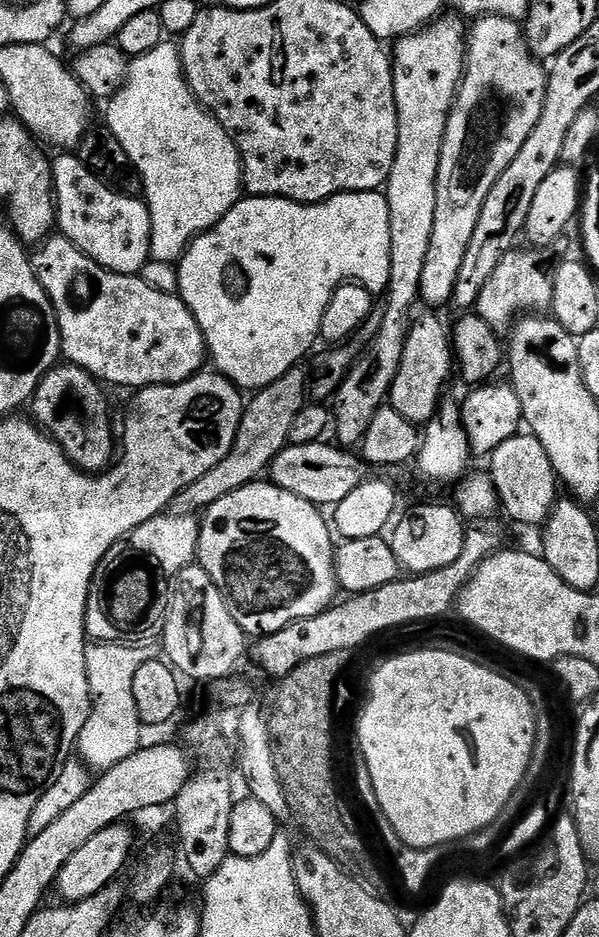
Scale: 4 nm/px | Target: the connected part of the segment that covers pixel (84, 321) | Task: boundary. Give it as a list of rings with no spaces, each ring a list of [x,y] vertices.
[[[53,234],[49,236],[47,240],[43,241],[43,243],[31,253],[31,258],[32,268],[36,272],[38,282],[46,290],[46,294],[50,298],[50,302],[56,311],[58,326],[60,327],[60,350],[63,359],[67,361],[67,363],[86,370],[90,375],[96,377],[97,380],[103,382],[105,385],[117,384],[120,388],[133,388],[133,390],[153,388],[155,384],[180,384],[183,380],[189,380],[191,376],[197,375],[197,373],[205,367],[206,345],[204,335],[198,326],[198,322],[194,318],[194,314],[185,306],[179,295],[172,293],[171,296],[170,293],[163,292],[162,289],[155,288],[154,285],[147,284],[146,281],[140,280],[144,278],[141,278],[139,275],[123,276],[117,272],[106,270],[101,264],[91,260],[85,252],[78,250],[78,246],[74,246],[74,242],[70,242],[70,238],[59,234]]]

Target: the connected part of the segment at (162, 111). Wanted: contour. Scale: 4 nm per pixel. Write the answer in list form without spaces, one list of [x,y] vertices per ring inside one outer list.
[[[165,42],[154,46],[154,50],[150,50],[150,54],[131,57],[128,66],[128,77],[122,86],[122,90],[118,90],[118,94],[114,94],[112,99],[107,101],[108,120],[106,120],[106,126],[114,134],[114,138],[118,138],[122,150],[126,150],[130,162],[136,168],[139,183],[144,183],[142,199],[148,205],[150,226],[152,227],[152,237],[150,238],[151,259],[155,263],[157,260],[160,264],[175,265],[180,257],[188,251],[188,247],[190,247],[193,240],[199,238],[203,232],[208,232],[218,222],[222,222],[222,218],[226,218],[229,210],[241,200],[242,189],[244,187],[244,167],[240,165],[240,151],[236,149],[235,142],[228,137],[228,132],[216,121],[216,117],[196,99],[196,95],[190,90],[188,80],[184,76],[184,67],[180,61],[179,47],[175,43],[171,43]]]

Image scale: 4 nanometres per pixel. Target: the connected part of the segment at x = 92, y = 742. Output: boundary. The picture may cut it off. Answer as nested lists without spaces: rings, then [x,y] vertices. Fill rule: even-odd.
[[[92,642],[84,649],[86,654],[86,678],[90,682],[92,695],[92,713],[86,718],[86,726],[82,726],[82,734],[78,741],[78,756],[85,760],[92,768],[97,768],[97,773],[103,774],[108,769],[118,766],[130,754],[137,752],[142,746],[140,731],[142,725],[138,718],[138,706],[134,706],[134,674],[146,662],[154,658],[154,652],[148,646],[133,646],[131,643],[97,643]]]

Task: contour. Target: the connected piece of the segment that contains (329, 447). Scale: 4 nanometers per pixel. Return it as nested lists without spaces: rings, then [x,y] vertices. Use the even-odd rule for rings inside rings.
[[[332,442],[289,444],[272,459],[270,480],[282,490],[290,490],[290,494],[306,498],[306,502],[311,504],[335,506],[350,495],[350,490],[358,490],[358,486],[366,479],[365,461],[359,455],[352,455],[356,454]]]

